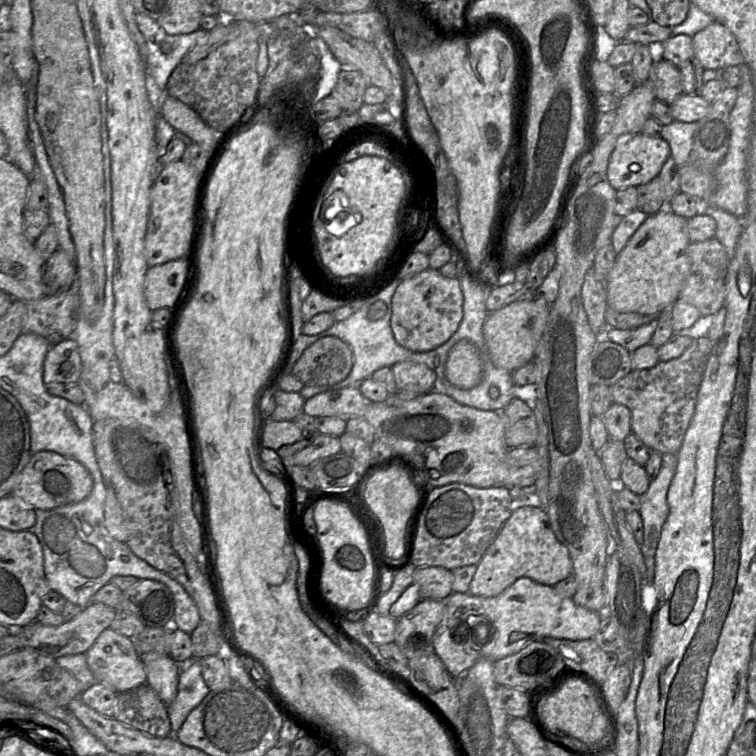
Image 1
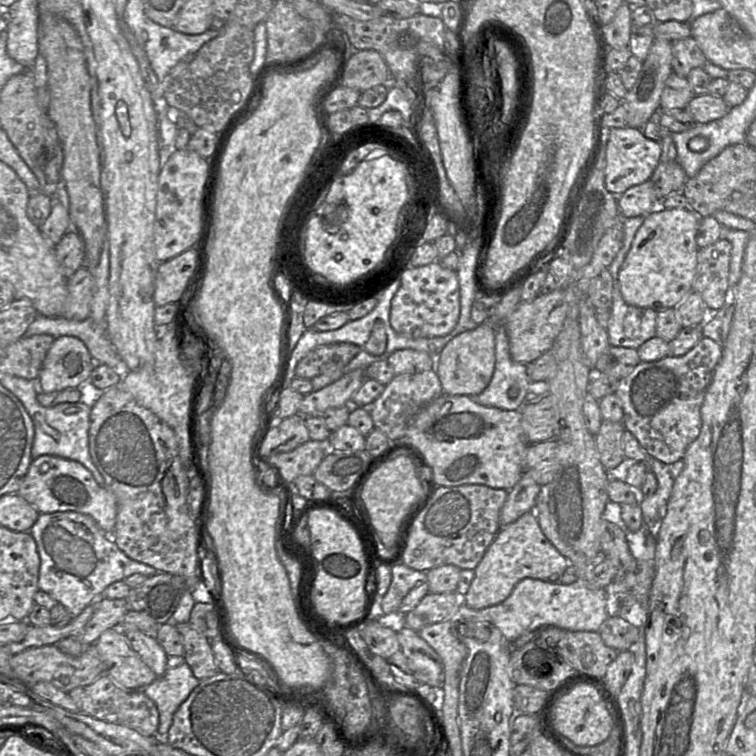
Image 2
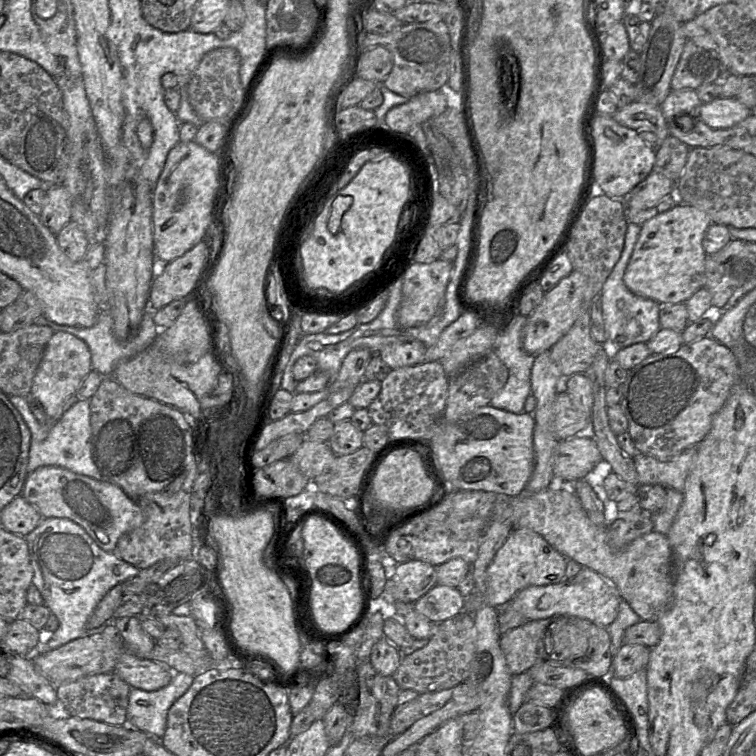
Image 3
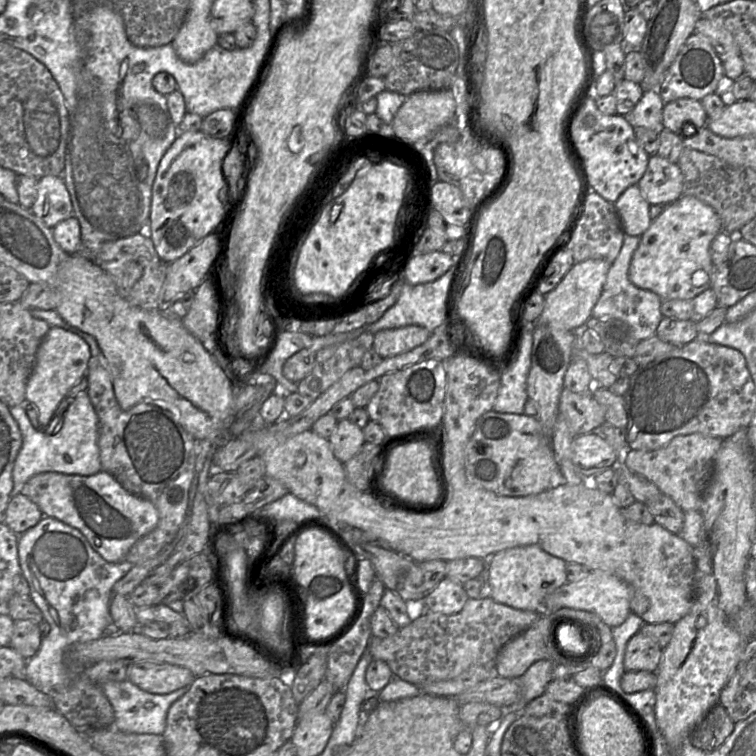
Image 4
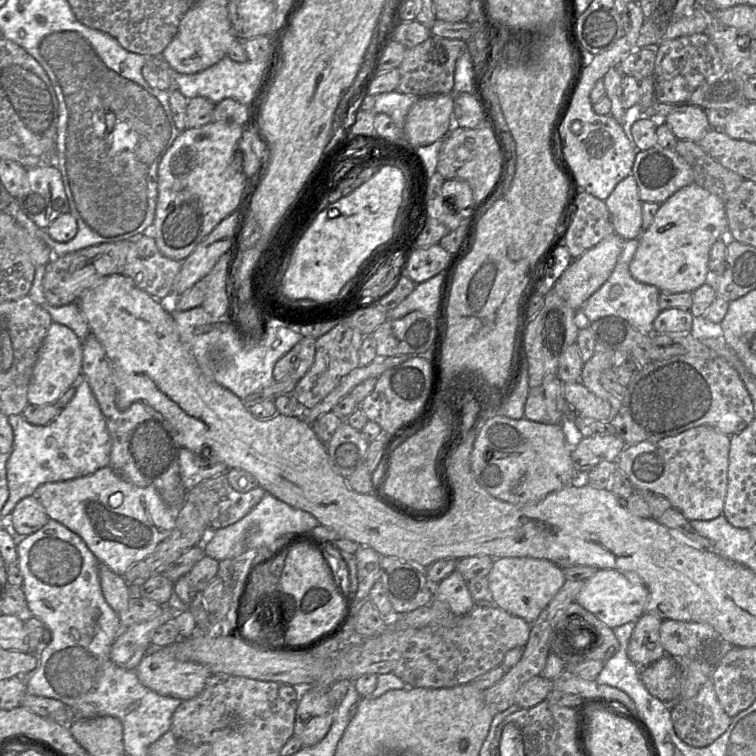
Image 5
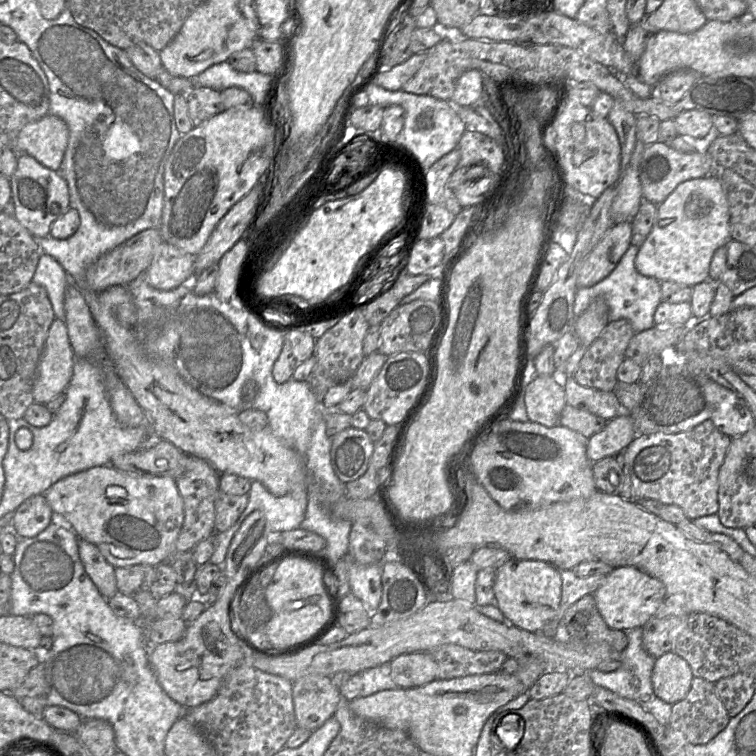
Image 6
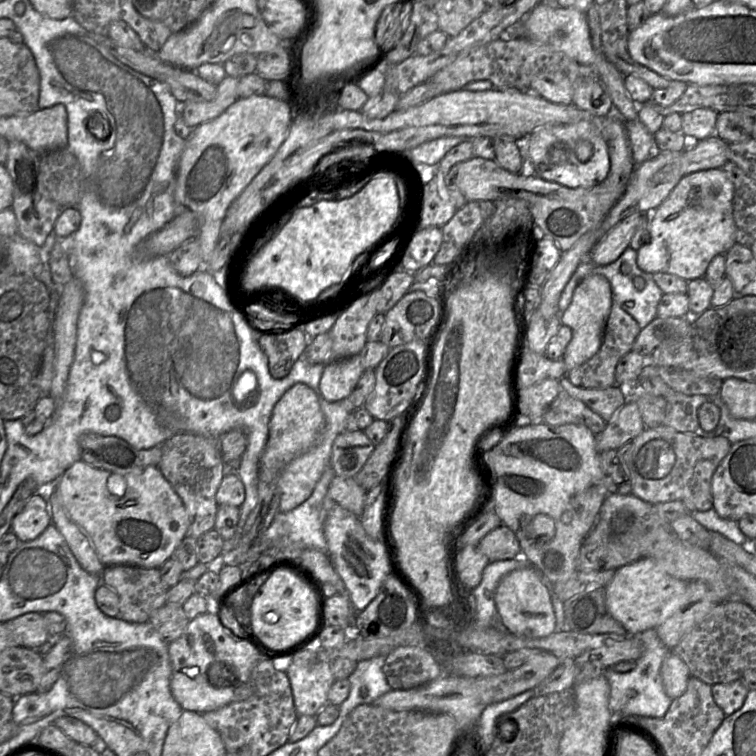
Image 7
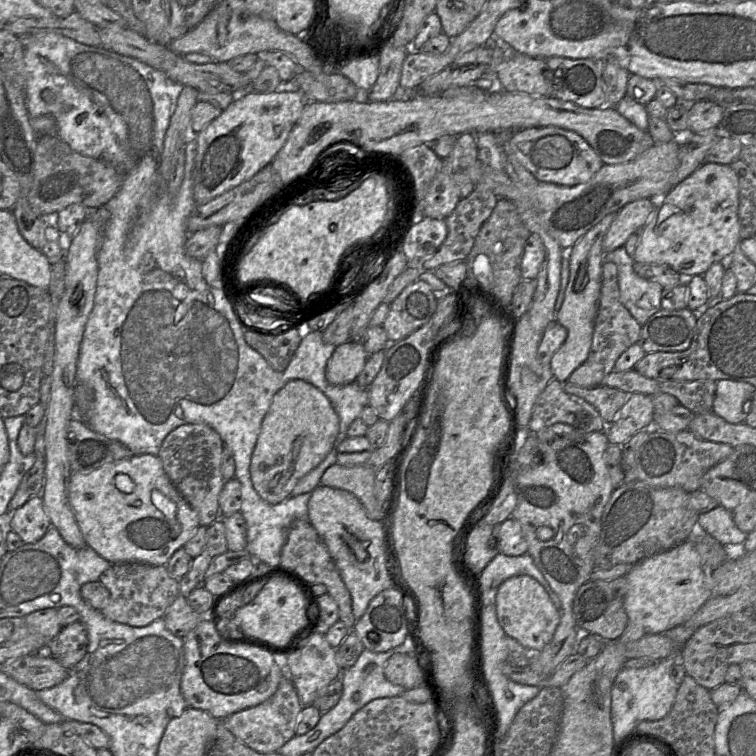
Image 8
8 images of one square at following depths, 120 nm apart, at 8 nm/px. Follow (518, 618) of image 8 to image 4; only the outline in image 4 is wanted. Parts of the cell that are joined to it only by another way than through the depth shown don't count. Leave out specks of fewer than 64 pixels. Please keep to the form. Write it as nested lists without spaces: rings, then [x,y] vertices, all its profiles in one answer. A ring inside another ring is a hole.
[[[537,545],[502,550],[488,559],[489,597],[515,609],[543,610],[547,595],[567,582],[567,563]]]

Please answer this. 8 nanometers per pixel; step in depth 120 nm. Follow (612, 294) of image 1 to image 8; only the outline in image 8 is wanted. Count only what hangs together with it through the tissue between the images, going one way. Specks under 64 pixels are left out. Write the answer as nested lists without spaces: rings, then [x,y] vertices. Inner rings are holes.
[[[703,163],[665,196],[651,199],[655,200],[655,208],[643,227],[633,255],[635,263],[667,266],[686,279],[704,275],[712,264],[726,262],[738,249],[741,241],[738,217],[739,183],[737,175],[729,165]]]

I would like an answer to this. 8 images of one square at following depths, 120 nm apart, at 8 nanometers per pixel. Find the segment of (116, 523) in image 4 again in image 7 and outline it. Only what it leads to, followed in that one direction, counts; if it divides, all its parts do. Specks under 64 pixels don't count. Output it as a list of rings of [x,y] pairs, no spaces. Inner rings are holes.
[[[79,460],[61,475],[55,489],[70,519],[88,535],[102,564],[160,568],[187,536],[188,513],[159,466],[122,470],[127,472],[120,475]]]

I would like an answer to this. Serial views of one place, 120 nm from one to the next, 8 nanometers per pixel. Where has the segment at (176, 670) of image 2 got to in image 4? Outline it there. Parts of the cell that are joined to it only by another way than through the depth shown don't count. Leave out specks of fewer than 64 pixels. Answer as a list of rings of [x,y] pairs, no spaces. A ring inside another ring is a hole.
[[[128,679],[124,681],[107,681],[101,685],[101,688],[113,707],[115,729],[124,733],[163,735],[170,706],[190,689],[190,685],[169,694],[146,692]]]

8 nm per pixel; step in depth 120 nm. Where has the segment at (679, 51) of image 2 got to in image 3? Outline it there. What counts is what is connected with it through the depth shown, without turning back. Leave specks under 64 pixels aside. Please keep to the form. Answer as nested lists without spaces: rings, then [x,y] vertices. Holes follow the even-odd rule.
[[[687,40],[676,70],[673,74],[671,90],[690,88],[696,90],[704,84],[714,83],[723,66],[718,54],[697,46]]]

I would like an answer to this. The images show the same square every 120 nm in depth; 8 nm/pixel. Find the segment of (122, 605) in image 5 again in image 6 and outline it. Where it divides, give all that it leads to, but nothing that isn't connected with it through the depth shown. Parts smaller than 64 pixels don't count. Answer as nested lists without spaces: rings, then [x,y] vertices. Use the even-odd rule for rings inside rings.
[[[78,538],[78,552],[83,567],[106,599],[117,592],[115,568],[110,565],[101,554],[96,545]]]

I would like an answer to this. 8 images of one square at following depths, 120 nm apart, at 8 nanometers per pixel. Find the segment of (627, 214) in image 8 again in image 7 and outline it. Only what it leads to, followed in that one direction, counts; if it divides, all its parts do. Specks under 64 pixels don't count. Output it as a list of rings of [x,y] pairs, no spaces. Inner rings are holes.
[[[635,212],[619,221],[594,246],[590,260],[598,266],[616,261],[629,246],[642,214],[644,213]]]

